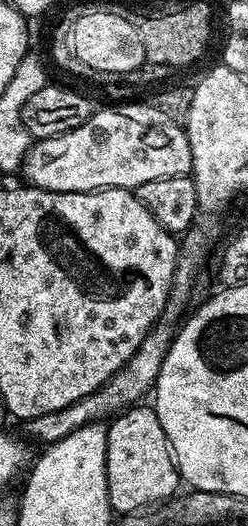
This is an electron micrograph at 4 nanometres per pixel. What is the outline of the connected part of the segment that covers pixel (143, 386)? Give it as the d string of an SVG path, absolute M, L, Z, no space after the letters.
M198 216L190 224L190 228L184 234L179 235L176 248L176 267L174 268L174 280L170 284L168 299L164 305L163 320L157 321L152 330L142 340L142 344L130 356L127 364L119 370L109 382L102 384L90 396L82 396L74 404L62 408L58 412L45 412L42 416L34 416L23 423L25 439L37 438L41 444L51 444L70 436L70 432L78 432L78 428L89 426L92 422L104 422L116 417L117 414L137 405L144 393L151 391L156 384L156 377L162 368L162 360L166 360L166 352L172 347L172 340L176 337L177 327L168 322L179 323L185 317L189 309L188 301L192 298L192 289L196 286L196 277L212 250L212 241L219 236L220 230L212 216Z

